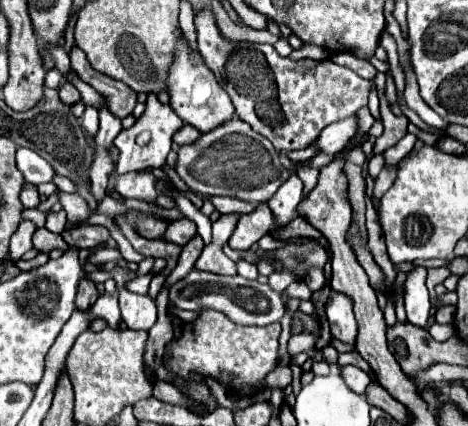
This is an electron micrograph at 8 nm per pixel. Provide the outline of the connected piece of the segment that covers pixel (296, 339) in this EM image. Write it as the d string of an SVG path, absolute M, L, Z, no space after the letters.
M305 333L296 334L289 339L289 355L297 355L297 353L301 353L301 351L309 351L311 353L311 349L313 349L313 343L315 339L311 337L311 335L305 335Z

